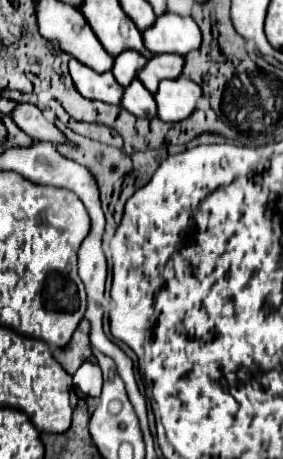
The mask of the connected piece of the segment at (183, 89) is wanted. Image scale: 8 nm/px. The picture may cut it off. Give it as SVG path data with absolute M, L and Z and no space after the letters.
M184 75L176 81L164 81L154 95L158 103L158 117L166 123L178 123L188 119L202 99L202 87L184 79Z

